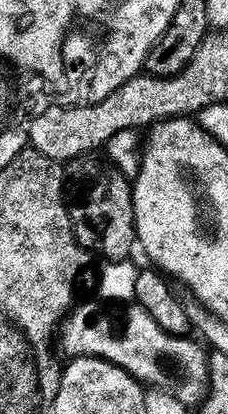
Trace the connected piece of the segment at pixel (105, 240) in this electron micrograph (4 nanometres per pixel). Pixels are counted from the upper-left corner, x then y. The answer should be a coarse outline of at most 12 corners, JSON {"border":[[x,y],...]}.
{"border":[[79,158],[95,176],[70,205],[71,229],[92,257],[125,260],[136,247],[132,181]]}

